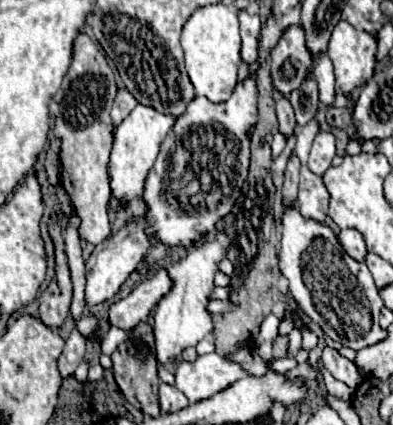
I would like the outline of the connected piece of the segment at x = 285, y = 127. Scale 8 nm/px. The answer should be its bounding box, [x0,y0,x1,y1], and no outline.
[272,89,296,137]

